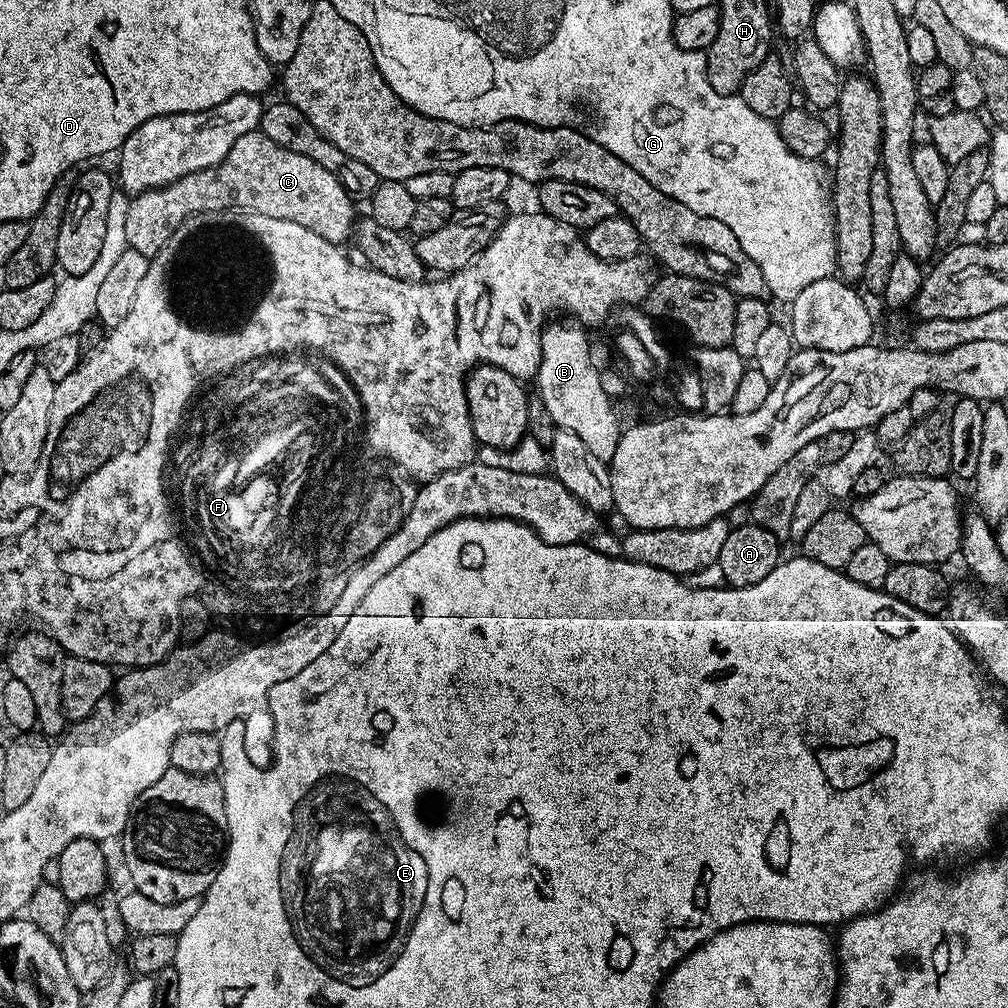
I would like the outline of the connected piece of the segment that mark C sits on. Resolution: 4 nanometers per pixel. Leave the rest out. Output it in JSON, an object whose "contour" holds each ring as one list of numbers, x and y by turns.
{"contour":[[259,130,250,134,242,134,234,146,230,146,230,154,217,168,198,170,194,174,186,174,178,178,174,183,164,188,149,188,147,192,139,193,129,199,126,210,126,242,128,247,138,250,138,254,149,258,156,256,158,250,182,226,184,220,191,216,197,216,203,212,231,212,243,210,246,212,257,212,266,214,270,218,286,218,298,222,298,226,306,226,306,230,314,230,322,238,331,240,333,244,343,245,344,239,351,237,354,225,358,219,358,213,352,209,353,197,348,191,314,158,306,158,302,154,294,154,289,148,278,146,270,142]]}

